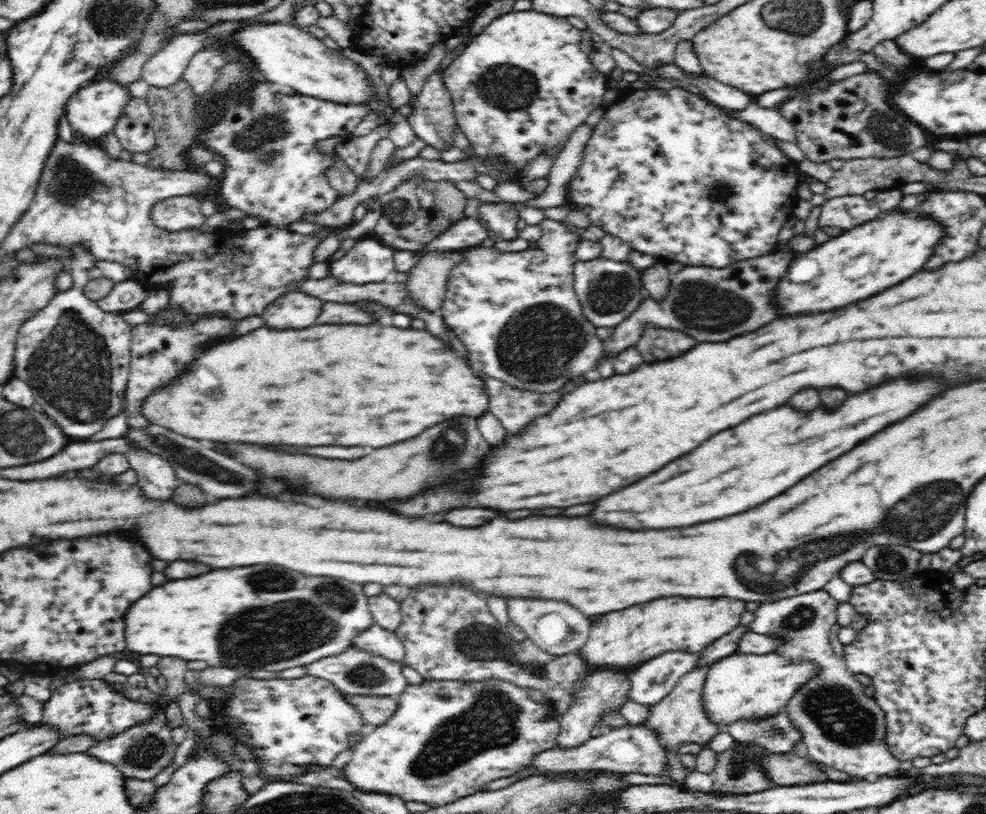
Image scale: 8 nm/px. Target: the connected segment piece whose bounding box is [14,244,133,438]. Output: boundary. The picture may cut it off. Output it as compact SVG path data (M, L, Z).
M76 244L76 246L72 246L72 248L68 250L70 251L71 258L67 263L65 272L70 274L73 278L72 288L70 290L60 291L59 294L54 296L49 302L49 306L44 306L40 312L36 312L32 318L24 322L22 328L20 328L20 332L18 332L18 338L16 340L16 370L14 370L14 374L16 374L16 378L24 380L24 382L30 386L31 391L34 392L34 400L42 406L42 410L44 410L50 418L54 418L54 420L58 422L58 426L64 430L64 434L68 434L68 436L78 436L78 438L88 438L88 436L100 432L102 426L104 426L104 422L106 422L108 418L112 418L114 414L118 414L118 410L120 410L120 406L122 406L122 402L125 400L125 388L127 387L131 364L133 326L128 325L121 315L103 311L97 303L83 294L83 286L89 281L88 272L96 266L96 261L98 260L92 255L92 251L90 251L85 244Z

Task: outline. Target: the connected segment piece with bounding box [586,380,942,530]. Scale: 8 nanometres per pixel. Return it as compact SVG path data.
M900 380L862 396L852 396L832 414L816 410L812 416L802 416L788 406L772 410L770 414L758 414L734 430L716 434L648 478L600 498L586 518L598 526L618 530L668 530L746 512L782 494L800 482L802 476L808 476L826 462L852 450L860 440L886 428L888 422L912 414L938 392L942 390L936 390L930 380Z

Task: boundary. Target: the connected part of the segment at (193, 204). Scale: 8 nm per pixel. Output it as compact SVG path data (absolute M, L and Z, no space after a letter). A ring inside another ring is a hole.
M180 195L158 202L152 210L152 219L160 228L170 232L199 228L207 216L200 209L201 199L194 195Z

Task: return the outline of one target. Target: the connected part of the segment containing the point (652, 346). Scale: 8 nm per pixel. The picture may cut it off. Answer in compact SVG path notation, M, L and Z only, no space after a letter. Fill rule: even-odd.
M654 326L654 328L646 330L644 338L638 342L638 348L646 362L658 362L658 360L680 356L696 344L698 344L698 340L686 336L684 332L660 330Z

